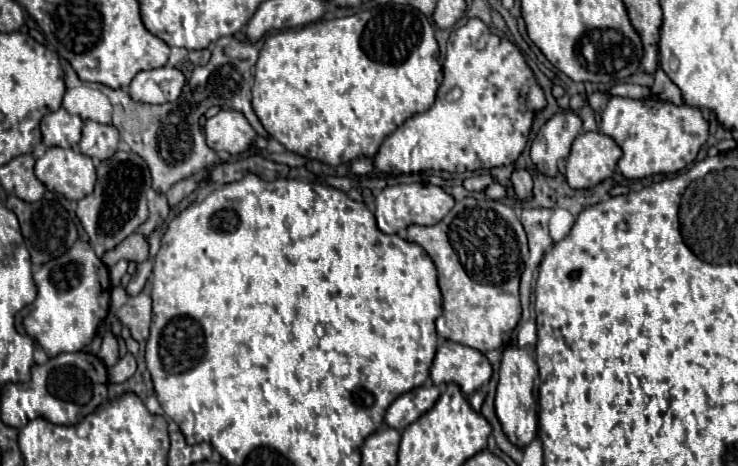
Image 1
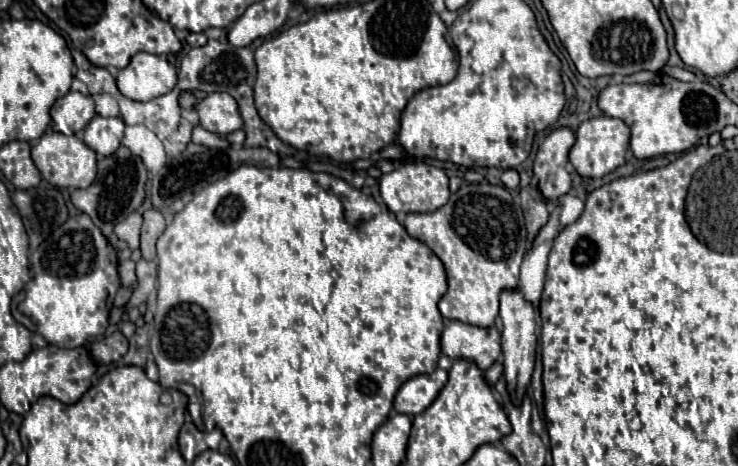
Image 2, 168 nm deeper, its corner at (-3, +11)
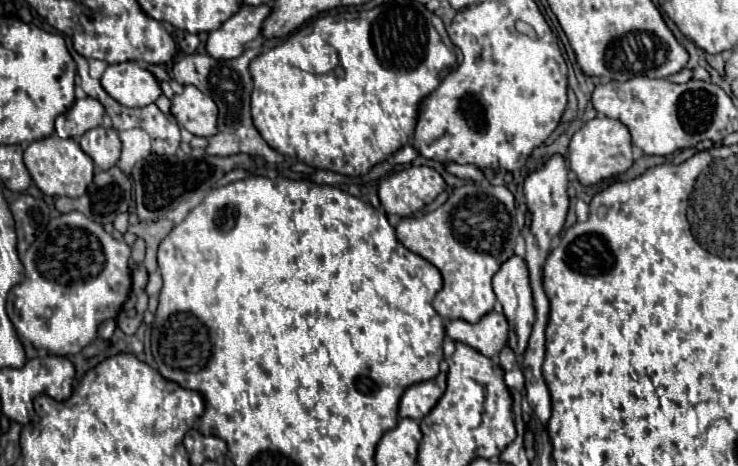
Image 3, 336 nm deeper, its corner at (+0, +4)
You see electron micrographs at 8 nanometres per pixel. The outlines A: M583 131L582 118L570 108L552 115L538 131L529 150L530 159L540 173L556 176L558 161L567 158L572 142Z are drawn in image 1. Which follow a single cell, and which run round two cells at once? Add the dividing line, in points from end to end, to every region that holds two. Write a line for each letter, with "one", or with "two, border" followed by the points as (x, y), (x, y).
A: one

